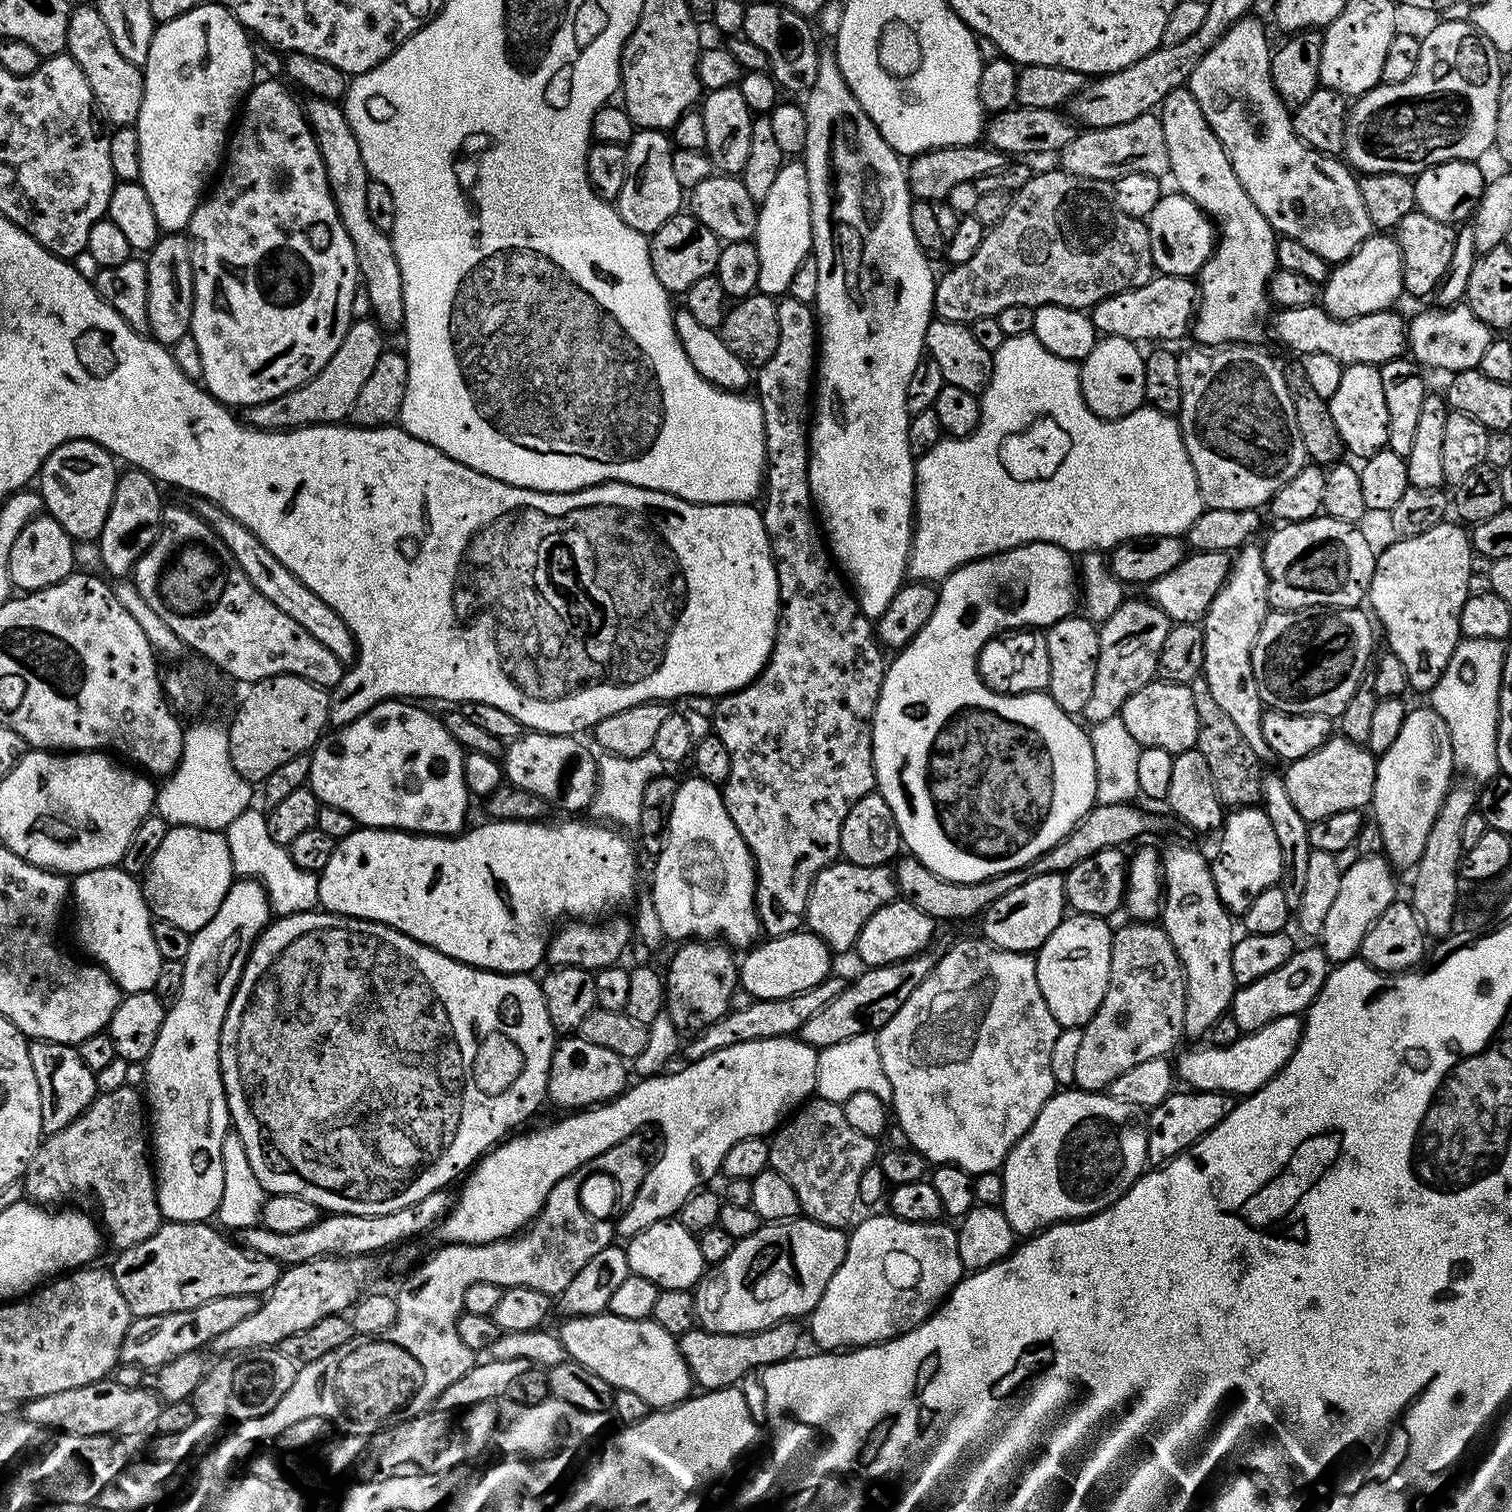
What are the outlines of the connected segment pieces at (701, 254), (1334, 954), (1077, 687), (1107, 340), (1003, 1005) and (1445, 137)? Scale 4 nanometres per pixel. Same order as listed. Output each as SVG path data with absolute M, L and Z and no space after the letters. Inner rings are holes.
M681 210L674 218L670 218L670 222L658 226L658 230L651 233L648 253L650 266L654 266L654 278L662 282L669 294L686 293L690 286L694 286L694 282L715 273L721 247L722 242L714 234L714 230L702 226L702 222L698 222L698 218L694 218L691 212Z
M1365 855L1349 870L1341 873L1337 897L1330 906L1329 913L1320 931L1320 947L1331 963L1344 963L1353 959L1360 950L1362 940L1370 926L1397 901L1393 867L1381 855Z
M1073 614L1046 628L1050 650L1050 682L1046 692L1058 707L1069 714L1083 713L1094 690L1094 674L1098 666L1100 630L1087 616Z
M1105 336L1103 338L1097 339L1094 350L1090 350L1090 354L1086 357L1082 363L1079 365L1080 370L1080 385L1082 386L1082 398L1086 402L1086 406L1094 413L1096 416L1101 416L1103 420L1117 420L1119 416L1129 416L1134 410L1138 410L1145 403L1144 391L1146 390L1146 370L1144 369L1144 358L1145 353L1143 351L1139 352L1137 345L1133 341L1122 338L1121 336Z
M983 938L977 940L960 940L945 956L941 955L936 961L934 970L902 1002L902 1010L886 1022L880 1031L875 1033L878 1054L882 1058L882 1070L886 1078L890 1078L892 1087L892 1098L890 1101L894 1120L900 1123L904 1131L907 1143L916 1152L924 1155L925 1161L933 1165L952 1165L968 1172L973 1177L978 1177L984 1172L995 1172L1003 1169L1004 1160L1010 1154L1010 1150L1030 1130L1034 1118L1046 1106L1046 1102L1057 1091L1058 1085L1054 1074L1050 1070L1050 1053L1054 1051L1054 1042L1058 1042L1060 1024L1050 1014L1050 1006L1046 1006L1046 998L1042 998L1042 990L1038 990L1038 978L1036 977L1036 961L1031 955L1022 952L1007 952L1001 948L995 948Z
M1467 19L1444 20L1434 25L1428 33L1423 33L1418 66L1406 82L1381 82L1351 105L1344 143L1347 163L1360 174L1402 174L1415 178L1419 172L1442 162L1476 162L1483 152L1491 153L1496 142L1500 60L1501 53Z

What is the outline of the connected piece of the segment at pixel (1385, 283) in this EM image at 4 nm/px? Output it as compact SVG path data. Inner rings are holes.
M1373 234L1348 260L1335 265L1322 285L1322 306L1334 318L1353 320L1366 314L1386 312L1404 292L1402 254L1392 234Z

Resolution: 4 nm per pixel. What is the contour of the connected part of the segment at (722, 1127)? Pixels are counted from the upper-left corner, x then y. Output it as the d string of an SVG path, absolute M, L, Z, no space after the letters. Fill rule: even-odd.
M796 1036L742 1042L738 1046L730 1046L726 1050L703 1056L701 1060L685 1063L681 1072L637 1079L636 1085L633 1083L625 1087L615 1100L610 1100L607 1104L561 1115L564 1117L557 1124L536 1128L525 1136L513 1135L497 1144L467 1173L466 1179L459 1185L460 1197L457 1200L455 1197L448 1215L438 1225L441 1241L444 1244L489 1244L517 1235L536 1219L550 1190L554 1190L559 1180L578 1171L586 1162L598 1158L598 1154L606 1154L606 1150L610 1150L618 1142L637 1135L641 1131L639 1128L657 1124L660 1127L660 1136L664 1139L660 1157L653 1164L651 1161L634 1202L622 1214L621 1220L624 1221L616 1224L617 1237L637 1236L639 1232L646 1230L646 1226L675 1217L680 1207L697 1189L707 1185L704 1183L721 1171L723 1159L735 1143L752 1137L764 1138L775 1132L786 1114L805 1103L816 1092L817 1055L817 1049L803 1044Z

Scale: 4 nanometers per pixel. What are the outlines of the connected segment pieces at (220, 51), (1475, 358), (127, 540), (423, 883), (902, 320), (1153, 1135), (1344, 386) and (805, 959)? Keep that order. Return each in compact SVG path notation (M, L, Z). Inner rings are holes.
M201 2L194 10L173 20L163 21L157 27L150 42L148 61L142 65L144 97L134 127L140 146L138 183L150 197L150 206L154 206L154 218L158 218L161 233L180 234L187 229L194 210L205 195L204 183L208 179L211 181L221 167L226 152L225 145L230 139L230 129L237 119L238 109L248 89L254 83L252 68L254 69L253 41L246 29L219 2Z
M1464 302L1452 308L1429 308L1429 312L1418 313L1408 324L1411 359L1425 369L1445 368L1448 374L1479 368L1482 354L1494 338L1493 329L1486 322L1482 322L1482 318L1478 318L1478 314L1474 314L1474 310L1470 310Z
M129 467L124 471L119 473L116 481L114 502L110 502L110 514L106 516L106 526L102 526L102 534L98 541L99 563L104 563L109 577L120 576L116 578L127 577L142 558L144 551L156 541L162 511L161 485L139 468Z
M584 818L564 819L568 820L560 820L557 824L531 820L492 820L487 822L488 824L478 825L477 828L469 827L451 838L421 836L414 832L398 832L394 828L357 827L354 834L350 834L346 839L337 843L330 862L326 862L326 866L318 873L320 877L319 907L325 912L333 912L339 916L351 916L353 920L373 920L379 924L385 924L442 954L446 954L446 958L454 958L458 962L469 964L472 968L484 968L488 972L507 972L509 974L535 973L535 968L540 963L542 965L545 963L548 941L552 939L554 929L561 921L565 918L596 918L592 916L600 916L603 912L612 912L619 904L624 904L627 900L629 903L638 891L638 884L636 884L637 849L634 844L634 849L632 849L632 844L624 837L627 835L623 831L612 826L605 826L600 822L587 824L586 821L580 820Z
M821 51L818 58L818 78L814 86L803 97L802 107L806 114L806 146L802 153L802 163L810 186L810 214L812 215L812 247L818 262L818 294L814 311L818 317L818 379L814 384L814 419L810 424L810 443L808 445L808 481L812 491L814 511L822 525L830 555L846 577L847 583L855 592L856 601L875 622L890 606L890 598L905 583L908 571L908 552L912 549L912 530L914 527L914 497L916 494L916 460L910 454L910 442L906 442L908 429L908 387L910 374L925 355L924 339L928 323L934 318L932 299L936 293L937 277L932 276L933 266L925 256L910 230L910 206L913 197L908 191L908 173L903 159L889 146L886 138L874 126L874 122L862 110L858 98L846 86L842 70L838 70L835 51Z
M1173 1090L1165 1100L1158 1102L1158 1106L1147 1109L1146 1150L1149 1165L1163 1166L1170 1163L1178 1154L1194 1146L1194 1142L1201 1140L1207 1132L1214 1130L1214 1126L1218 1126L1218 1122L1222 1122L1222 1118L1226 1118L1226 1114L1230 1114L1237 1103L1227 1092L1183 1091Z
M1350 364L1338 382L1338 390L1328 400L1328 409L1338 426L1340 441L1345 449L1359 458L1373 456L1388 443L1388 415L1386 414L1386 397L1382 395L1382 378L1380 369L1375 364Z
M807 930L765 939L745 956L748 957L741 959L738 964L738 984L749 997L758 1000L786 998L805 992L827 980L833 971L832 949L825 946L822 938Z

